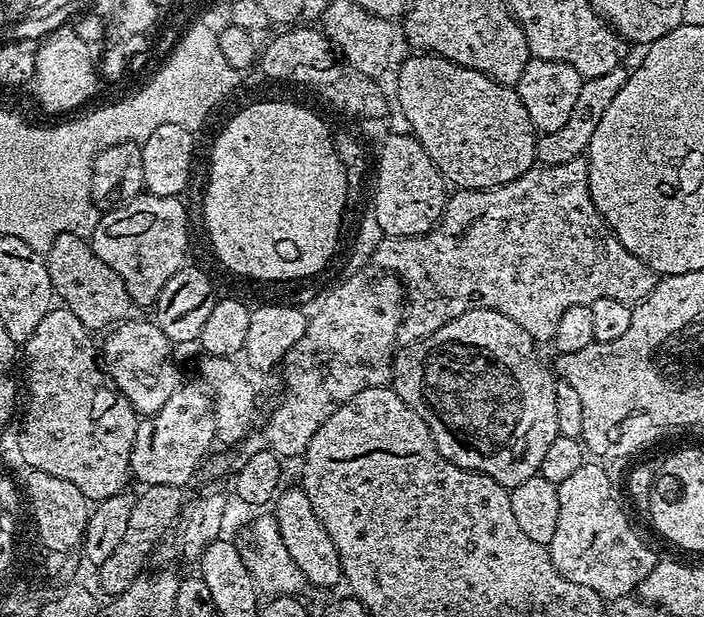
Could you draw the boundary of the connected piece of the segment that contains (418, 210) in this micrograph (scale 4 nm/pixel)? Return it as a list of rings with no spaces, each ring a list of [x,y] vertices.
[[[415,136],[390,137],[380,152],[380,161],[377,164],[375,161],[374,176],[375,172],[376,193],[372,196],[372,208],[384,236],[424,236],[439,224],[450,192],[444,175]]]

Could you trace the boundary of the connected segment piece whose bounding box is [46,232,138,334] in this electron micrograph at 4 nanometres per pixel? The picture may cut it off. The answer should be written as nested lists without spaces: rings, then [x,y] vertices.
[[[62,232],[53,238],[49,245],[46,259],[53,293],[60,296],[63,303],[82,322],[89,333],[96,334],[99,328],[111,329],[113,326],[133,319],[137,315],[138,306],[126,294],[124,280],[94,254],[91,243],[85,237],[76,236],[72,232]]]

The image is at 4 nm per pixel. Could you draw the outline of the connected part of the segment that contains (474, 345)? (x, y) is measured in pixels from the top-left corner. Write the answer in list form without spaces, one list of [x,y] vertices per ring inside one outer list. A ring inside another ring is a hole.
[[[475,308],[462,314],[462,318],[454,318],[454,322],[437,328],[436,332],[427,336],[426,339],[417,340],[407,346],[409,348],[402,349],[403,347],[401,347],[395,353],[392,361],[391,387],[396,389],[402,402],[406,402],[406,406],[410,406],[410,410],[414,410],[414,414],[418,414],[418,418],[422,418],[422,422],[426,422],[438,450],[445,458],[457,464],[459,468],[468,468],[471,472],[481,472],[484,476],[494,478],[494,482],[498,482],[503,488],[509,490],[526,482],[526,478],[539,473],[546,449],[550,447],[550,442],[554,442],[554,438],[560,435],[558,410],[554,407],[557,381],[554,379],[553,373],[551,371],[548,373],[544,369],[543,362],[536,357],[535,350],[537,351],[537,349],[534,347],[534,341],[526,334],[526,330],[522,330],[522,326],[518,326],[518,322],[510,322],[510,318],[506,318],[506,314],[498,314],[498,310],[478,310]]]

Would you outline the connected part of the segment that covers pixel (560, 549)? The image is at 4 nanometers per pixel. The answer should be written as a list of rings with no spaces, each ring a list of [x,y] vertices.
[[[586,462],[582,470],[577,470],[566,482],[556,485],[558,490],[558,530],[554,530],[554,538],[550,545],[552,561],[562,578],[566,578],[571,584],[586,586],[594,590],[602,598],[615,598],[627,596],[633,590],[639,589],[642,578],[654,570],[658,562],[646,545],[640,541],[638,533],[632,529],[626,513],[620,509],[616,501],[614,481],[607,477],[605,469],[599,463]]]

